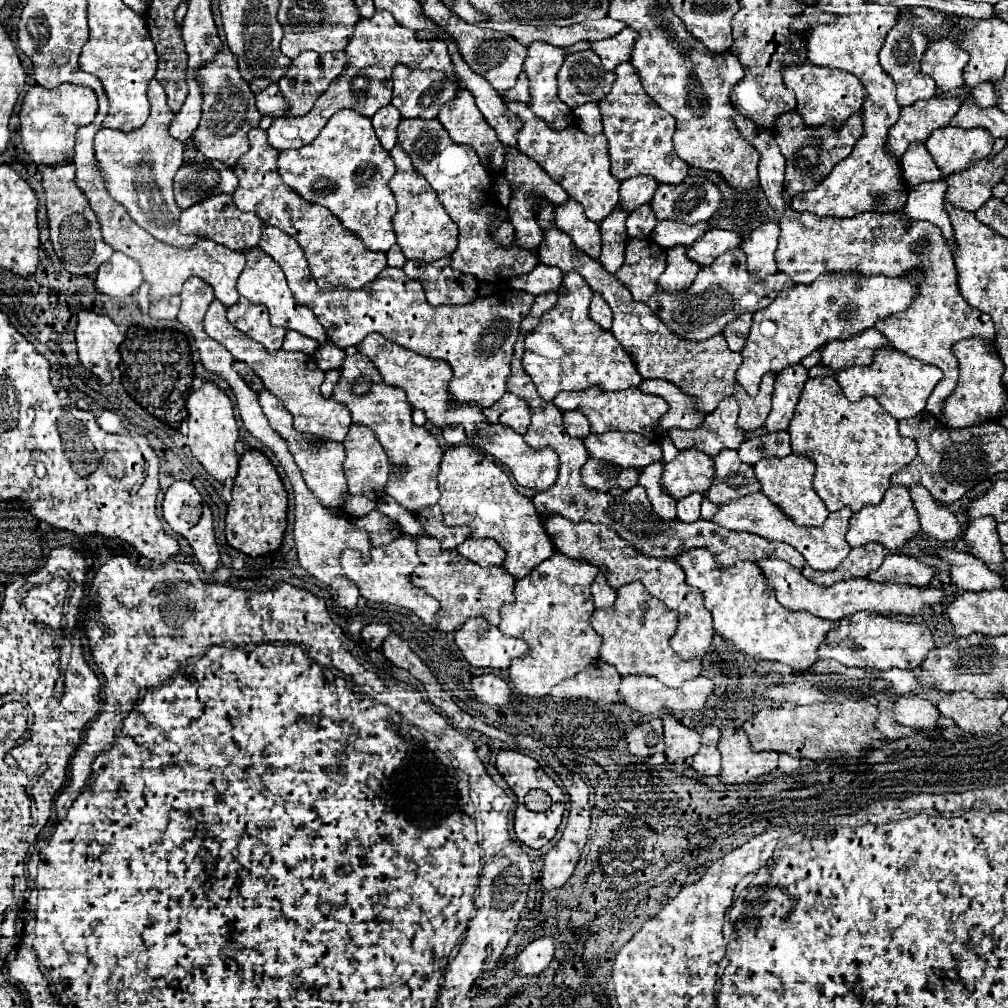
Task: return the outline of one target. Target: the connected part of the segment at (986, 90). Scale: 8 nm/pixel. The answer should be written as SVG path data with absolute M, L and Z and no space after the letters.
M977 84L975 88L971 88L971 96L973 96L973 102L981 108L989 108L989 106L997 104L993 84Z

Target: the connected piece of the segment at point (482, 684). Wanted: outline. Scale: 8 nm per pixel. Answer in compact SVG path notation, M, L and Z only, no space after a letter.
M495 674L475 676L473 690L477 700L487 706L505 706L511 698L511 686Z

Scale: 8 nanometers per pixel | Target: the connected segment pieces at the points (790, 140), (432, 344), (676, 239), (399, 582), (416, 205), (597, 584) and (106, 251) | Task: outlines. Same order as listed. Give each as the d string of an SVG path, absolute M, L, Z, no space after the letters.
M791 110L791 112L785 112L777 120L773 134L775 134L775 140L781 148L781 154L787 160L785 192L789 196L795 196L799 192L809 192L809 190L817 188L817 184L821 184L821 180L825 180L825 176L829 176L833 166L851 154L855 142L863 134L861 112L853 114L839 130L835 130L829 124L825 124L821 128L809 128L803 124L801 116L795 110Z
M263 226L259 246L265 252L269 252L269 256L273 260L279 262L281 270L287 276L287 282L289 282L293 296L297 298L299 304L305 304L315 312L315 316L319 318L319 322L327 330L327 340L331 340L335 346L339 346L339 348L357 346L367 334L379 332L383 338L391 340L397 346L403 346L403 348L417 352L421 356L427 356L427 358L437 358L437 360L449 362L449 366L453 370L453 378L449 380L449 394L451 394L451 400L459 406L477 404L481 408L489 408L491 404L495 404L505 394L505 380L511 372L513 344L515 344L517 332L519 332L517 328L519 328L521 320L527 316L529 308L533 306L533 300L535 300L533 294L519 292L519 290L515 292L513 288L503 288L503 290L499 290L491 296L479 296L473 304L431 306L425 300L425 292L423 292L423 288L417 280L409 280L401 268L389 268L389 266L377 276L377 280L373 280L371 284L367 284L359 290L349 290L349 288L319 290L317 282L311 276L307 260L303 256L303 248L299 246L299 242L295 238L287 236L285 232L281 232L275 226Z
M663 220L663 222L657 224L657 228L655 228L655 232L653 232L651 238L653 238L661 248L665 248L665 250L669 250L669 248L673 248L673 246L677 246L677 244L691 246L691 244L693 244L707 228L711 228L711 226L715 226L711 220L709 220L709 222L695 224L695 226L687 226L687 224L683 224L683 222Z
M407 534L399 536L397 540L393 540L385 546L373 548L369 562L363 562L359 552L355 552L355 550L345 550L341 556L341 566L343 566L345 576L359 586L359 592L365 600L405 608L405 610L413 612L425 626L429 626L431 630L437 630L437 620L435 620L435 616L439 612L437 600L427 596L421 588L413 586L413 582L411 582L411 574L417 564L419 564L417 544L415 544L415 538L411 538Z
M395 146L389 154L397 166L395 176L389 182L389 188L397 200L397 212L393 216L393 230L397 234L397 244L401 246L405 258L421 260L421 262L435 262L443 256L451 256L457 248L457 236L459 236L457 224L449 218L443 204L437 200L437 194L429 186L429 182L425 182L421 174L413 170L409 156L399 146Z
M599 566L599 574L591 584L591 594L593 594L593 604L595 608L609 608L615 604L615 590L609 586L605 578L605 568Z
M63 164L63 166L45 168L41 182L43 182L43 190L45 190L45 200L47 200L47 222L49 222L53 250L57 252L59 260L65 264L65 270L71 272L73 276L95 274L97 268L105 260L109 260L109 256L113 254L113 248L109 248L103 242L99 222L97 222L93 210L89 208L89 202L85 200L83 192L75 184L75 166Z

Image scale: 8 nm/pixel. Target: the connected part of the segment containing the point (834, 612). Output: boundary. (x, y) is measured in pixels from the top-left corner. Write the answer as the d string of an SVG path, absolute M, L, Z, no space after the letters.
M765 558L759 560L757 566L761 568L761 574L769 582L769 586L775 590L777 600L781 606L799 612L807 610L813 616L825 618L825 620L841 620L853 612L865 610L865 612L877 612L877 614L889 614L889 612L901 612L901 614L917 614L927 606L933 606L945 598L945 592L939 588L911 588L901 584L879 584L871 582L867 578L857 580L845 580L837 582L833 586L819 586L801 576L797 568L793 568L787 562L781 562L777 558Z

